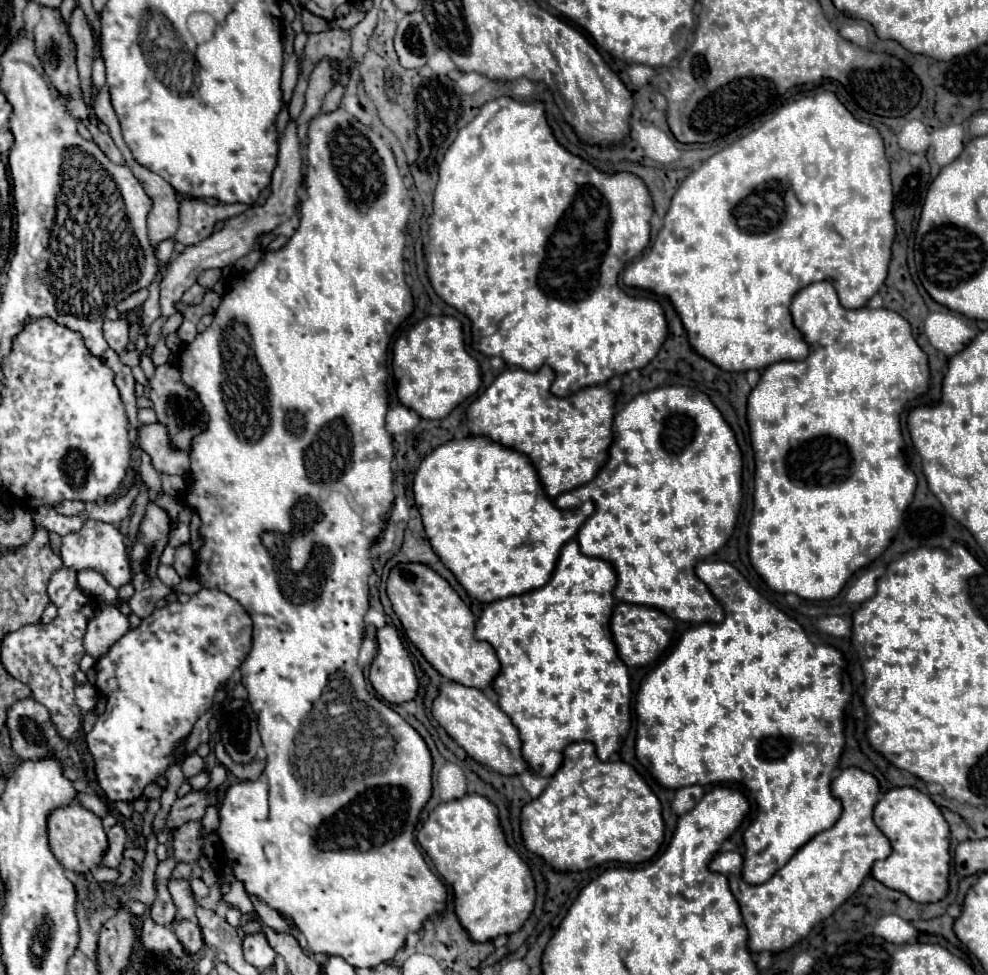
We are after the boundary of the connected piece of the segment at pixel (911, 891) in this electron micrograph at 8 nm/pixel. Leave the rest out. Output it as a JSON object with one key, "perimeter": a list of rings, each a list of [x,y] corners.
{"perimeter":[[[909,786],[891,788],[873,810],[875,826],[889,838],[893,852],[873,864],[873,878],[907,894],[913,902],[937,902],[947,894],[949,878],[949,826],[933,800]]]}

